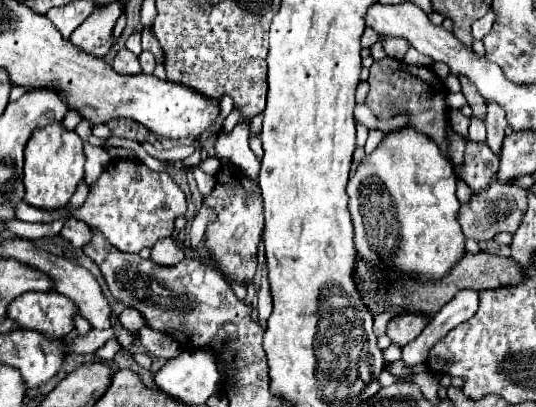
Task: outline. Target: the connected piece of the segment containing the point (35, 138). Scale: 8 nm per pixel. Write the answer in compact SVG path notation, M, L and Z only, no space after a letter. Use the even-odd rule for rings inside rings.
M61 122L39 128L33 132L25 146L25 168L23 168L23 200L41 210L59 210L75 194L79 182L85 176L85 154L83 140L73 130L63 130Z

